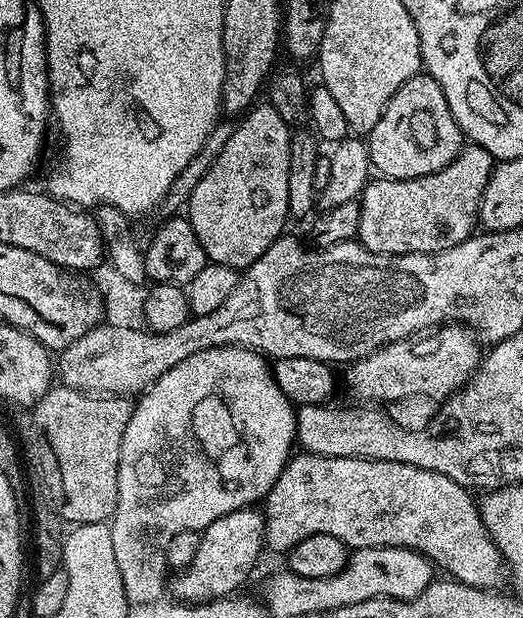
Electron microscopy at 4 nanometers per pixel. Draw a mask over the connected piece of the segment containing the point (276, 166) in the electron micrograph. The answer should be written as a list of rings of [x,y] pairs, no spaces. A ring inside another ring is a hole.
[[[255,103],[241,117],[220,158],[216,158],[208,174],[204,174],[200,182],[196,182],[196,190],[192,190],[190,195],[188,219],[200,246],[204,246],[204,254],[209,263],[245,270],[249,264],[256,262],[256,258],[260,258],[260,254],[264,254],[264,250],[268,250],[268,246],[272,246],[272,242],[283,235],[285,228],[282,227],[290,216],[288,158],[291,135],[290,125],[284,122],[284,118],[280,118],[280,114],[276,114],[270,103]]]

